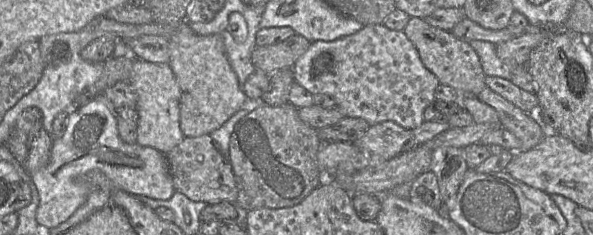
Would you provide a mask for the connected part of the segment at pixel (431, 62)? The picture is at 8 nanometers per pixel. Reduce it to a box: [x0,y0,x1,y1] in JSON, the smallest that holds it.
[403,17,487,96]

